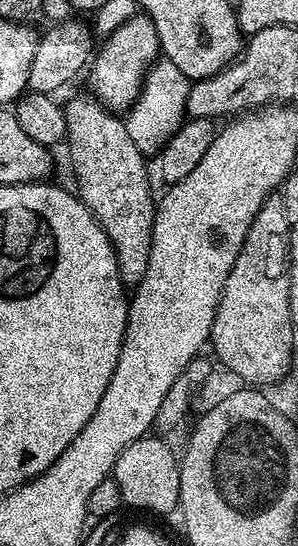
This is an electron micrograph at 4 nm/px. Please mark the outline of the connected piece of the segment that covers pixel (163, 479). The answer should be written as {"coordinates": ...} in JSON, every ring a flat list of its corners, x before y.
{"coordinates":[[148,436,133,440,121,456,117,456,113,477,121,496,128,507,136,506,139,510,148,510,151,514,167,514,179,505,180,459,171,451,171,446,159,436]]}

